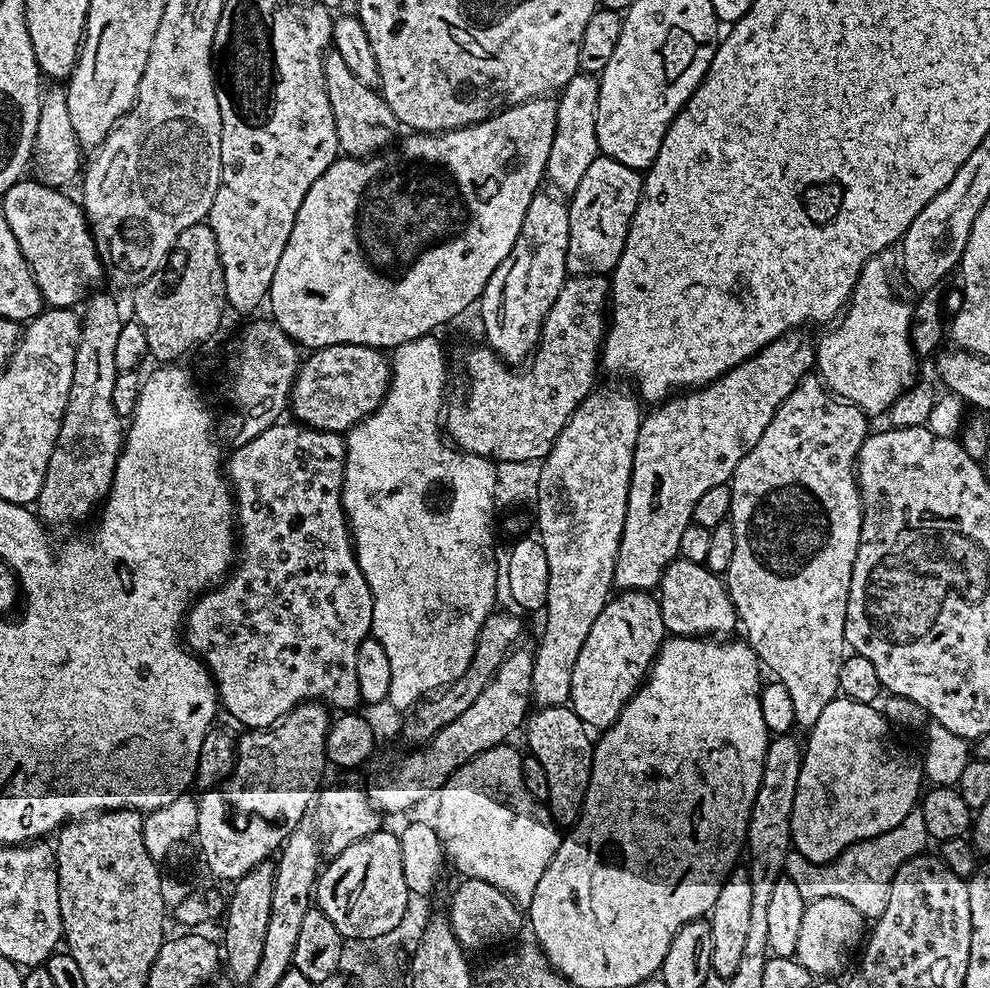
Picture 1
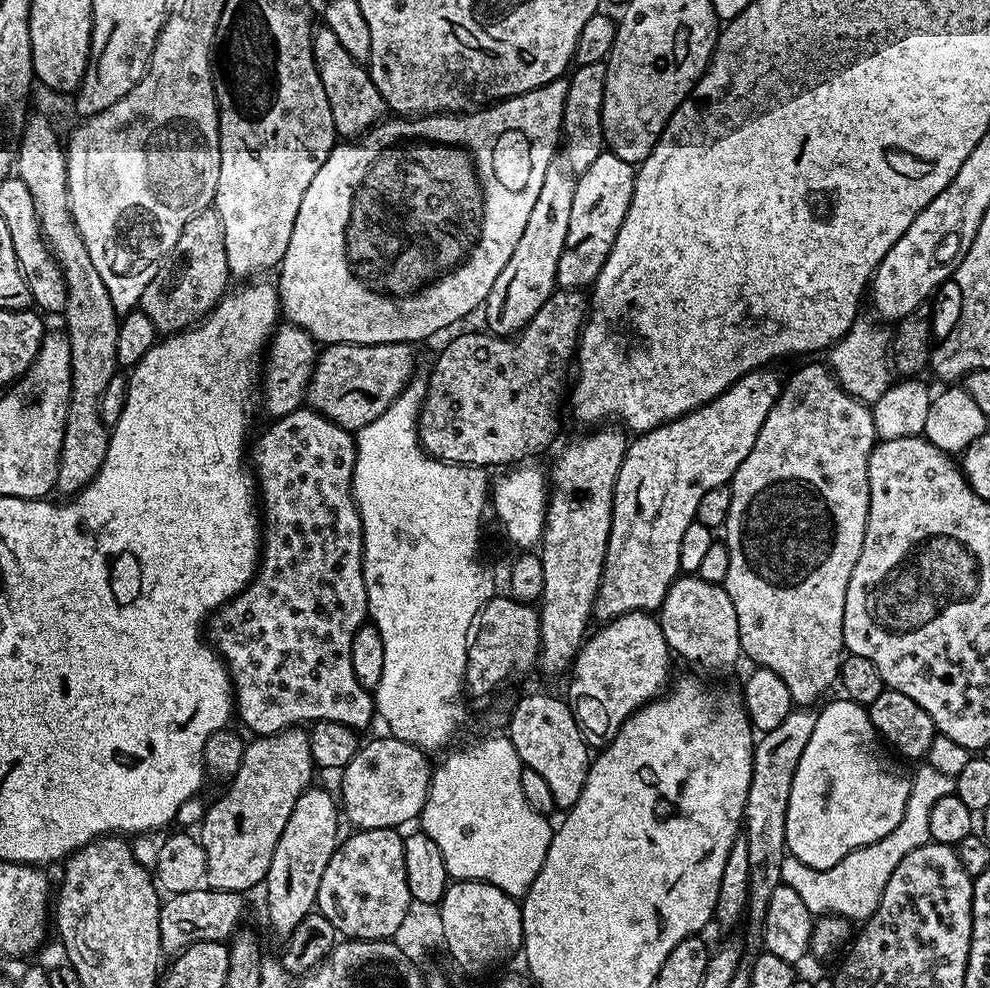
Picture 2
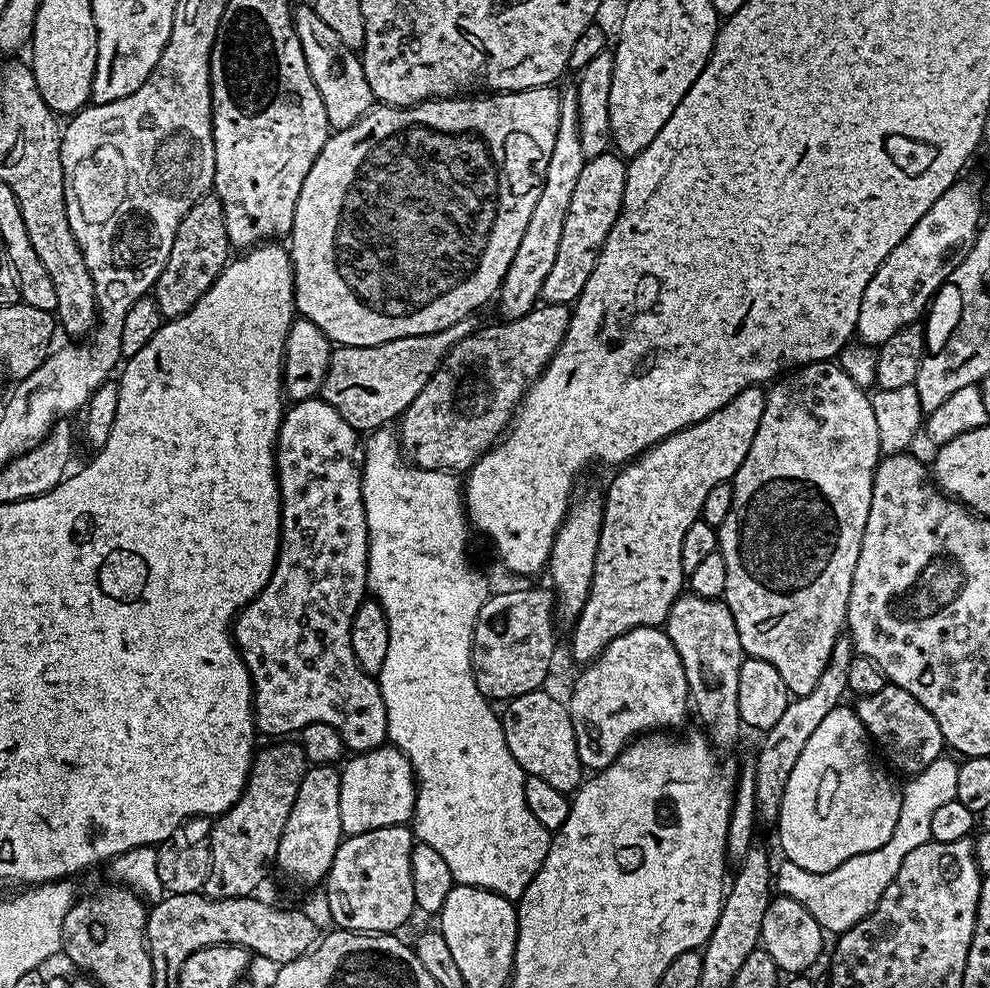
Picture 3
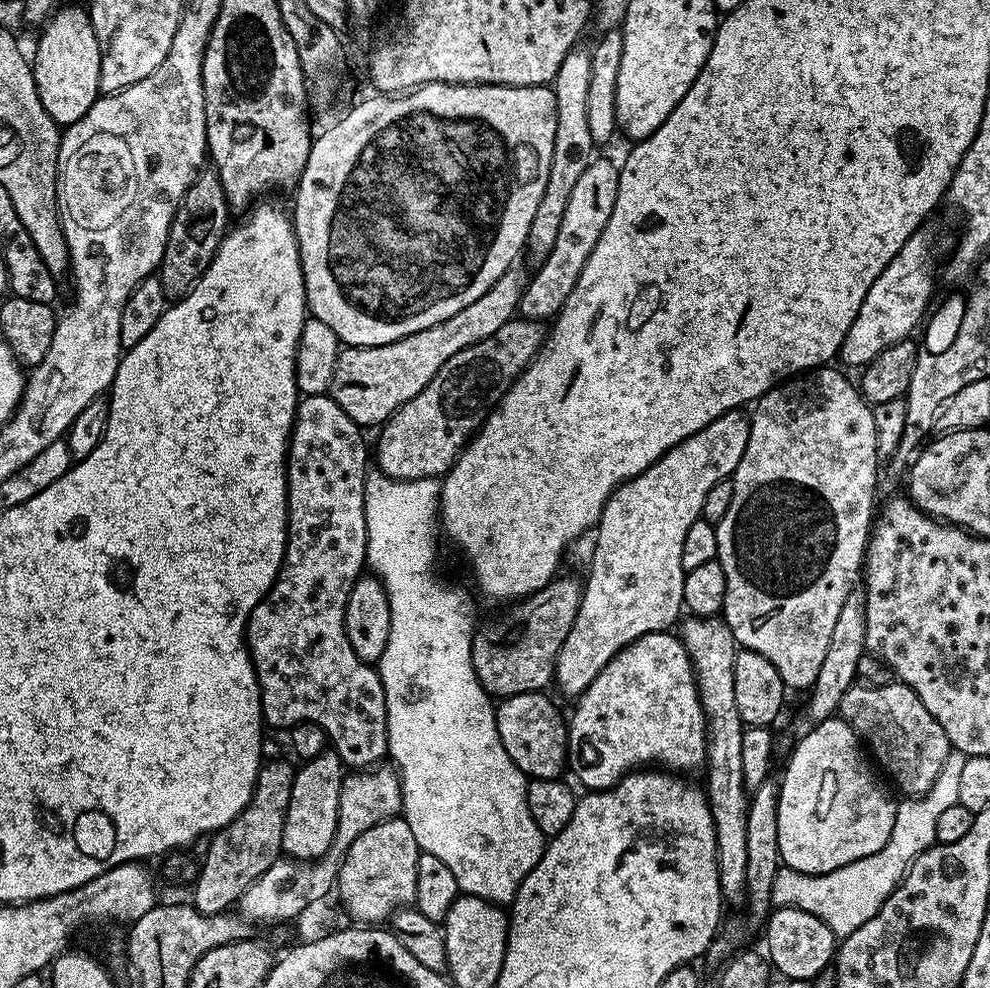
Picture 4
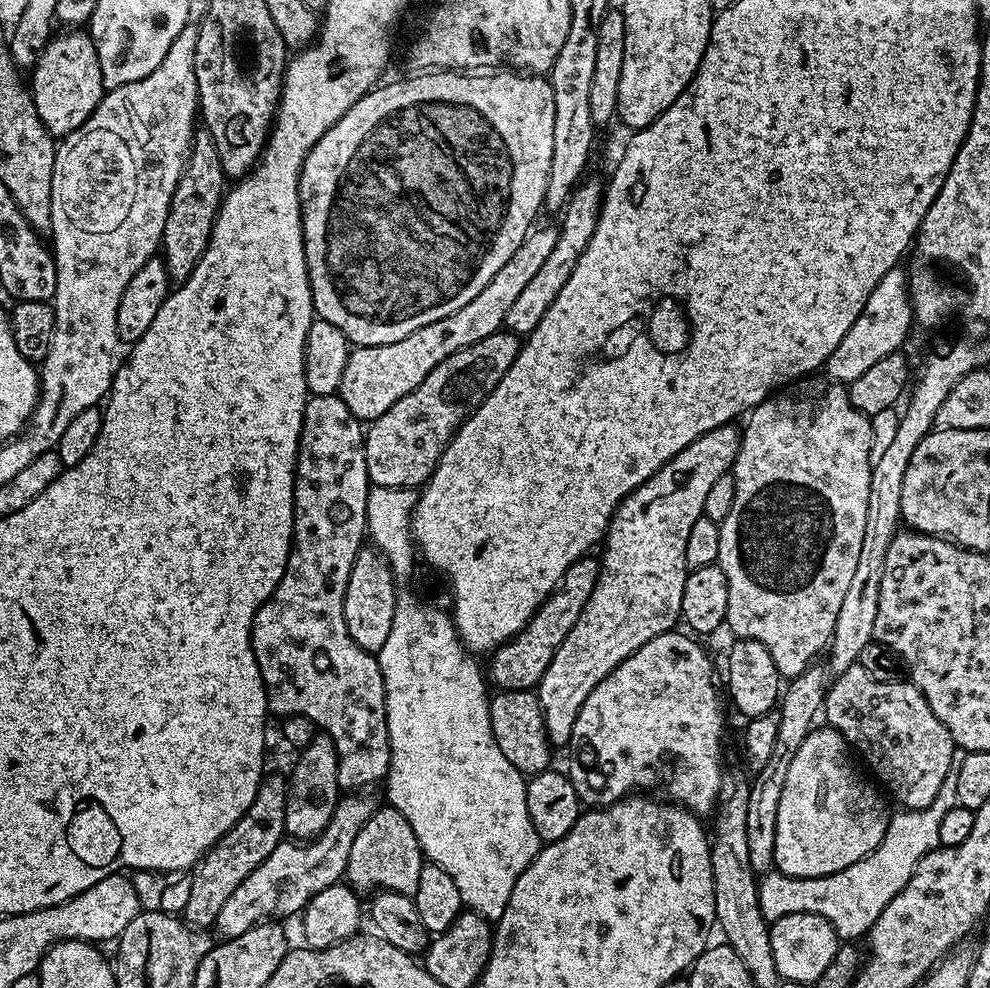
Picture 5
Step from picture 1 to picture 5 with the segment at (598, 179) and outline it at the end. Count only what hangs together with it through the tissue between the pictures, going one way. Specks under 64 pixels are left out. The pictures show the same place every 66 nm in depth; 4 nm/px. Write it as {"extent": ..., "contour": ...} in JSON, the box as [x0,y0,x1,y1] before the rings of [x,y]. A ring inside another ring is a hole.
{"extent":[503,178,605,334],"contour":[[[587,178],[581,179],[572,189],[572,196],[562,209],[564,221],[558,224],[554,250],[550,250],[550,255],[547,256],[546,263],[538,269],[538,274],[530,278],[530,283],[522,290],[522,294],[518,294],[510,310],[506,310],[503,327],[507,331],[527,334],[535,330],[538,322],[542,322],[542,314],[546,314],[550,302],[558,298],[558,290],[566,286],[566,278],[570,278],[578,258],[584,253],[594,234],[594,226],[600,217],[600,206],[604,202],[604,190],[605,185],[601,181],[599,184],[598,181]]]}

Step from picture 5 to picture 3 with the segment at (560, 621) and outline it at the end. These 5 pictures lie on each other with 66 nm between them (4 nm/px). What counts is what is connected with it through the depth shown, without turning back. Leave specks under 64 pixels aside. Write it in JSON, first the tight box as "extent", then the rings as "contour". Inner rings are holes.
{"extent":[471,588,556,702],"contour":[[[545,588],[495,591],[479,608],[472,635],[471,674],[483,697],[507,702],[545,685],[556,652],[555,593]]]}

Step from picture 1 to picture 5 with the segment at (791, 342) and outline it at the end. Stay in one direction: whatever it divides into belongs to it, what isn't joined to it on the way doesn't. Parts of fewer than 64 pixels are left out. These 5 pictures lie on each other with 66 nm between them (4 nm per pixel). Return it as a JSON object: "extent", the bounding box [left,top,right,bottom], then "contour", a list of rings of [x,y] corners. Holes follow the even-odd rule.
{"extent":[538,423,742,746],"contour":[[[735,423],[723,424],[706,434],[702,434],[694,442],[690,442],[690,446],[686,446],[678,455],[670,458],[670,462],[666,462],[660,467],[649,480],[642,482],[642,486],[638,486],[633,490],[616,507],[616,513],[613,514],[612,521],[608,523],[608,531],[602,540],[604,556],[602,555],[602,559],[599,561],[600,576],[597,578],[597,584],[594,586],[593,593],[590,594],[589,601],[586,602],[585,609],[582,610],[582,614],[579,615],[578,620],[574,623],[574,628],[570,630],[566,638],[563,638],[562,644],[558,646],[557,653],[551,659],[550,666],[546,667],[546,672],[542,675],[538,685],[538,695],[540,697],[540,705],[542,706],[542,714],[544,715],[544,725],[548,731],[549,744],[553,746],[559,746],[559,744],[561,746],[567,745],[568,739],[572,737],[574,722],[578,718],[578,710],[582,710],[582,702],[586,702],[586,698],[590,698],[590,690],[594,690],[594,686],[598,686],[598,682],[602,682],[602,678],[609,676],[627,656],[634,654],[646,642],[650,642],[650,638],[654,638],[663,632],[671,632],[677,627],[678,621],[681,619],[682,590],[686,586],[686,578],[690,571],[686,562],[686,537],[690,535],[690,526],[694,526],[694,522],[698,522],[698,518],[704,514],[706,493],[710,491],[710,486],[714,486],[714,482],[718,482],[718,478],[729,475],[732,471],[732,464],[735,462],[736,455],[740,449],[740,437],[742,435],[741,429],[736,427]]]}

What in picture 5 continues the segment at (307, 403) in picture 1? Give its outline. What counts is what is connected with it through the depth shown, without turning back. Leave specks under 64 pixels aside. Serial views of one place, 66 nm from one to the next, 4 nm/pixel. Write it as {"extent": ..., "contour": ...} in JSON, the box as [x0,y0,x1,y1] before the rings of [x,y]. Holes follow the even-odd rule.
{"extent":[339,227,557,422],"contour":[[[533,227],[528,237],[510,254],[510,262],[486,282],[484,289],[475,298],[470,298],[462,310],[454,310],[454,314],[446,314],[446,318],[438,318],[438,322],[430,322],[414,334],[402,338],[398,342],[379,344],[378,346],[356,346],[349,351],[346,370],[342,370],[342,382],[340,383],[339,395],[346,406],[350,406],[350,414],[354,414],[361,422],[371,422],[398,398],[410,394],[438,366],[438,362],[446,362],[450,354],[462,350],[466,346],[474,346],[474,342],[482,342],[482,338],[490,338],[490,334],[501,331],[504,325],[506,310],[522,294],[522,290],[530,283],[530,278],[538,274],[538,269],[546,263],[550,250],[554,250],[557,229]]]}

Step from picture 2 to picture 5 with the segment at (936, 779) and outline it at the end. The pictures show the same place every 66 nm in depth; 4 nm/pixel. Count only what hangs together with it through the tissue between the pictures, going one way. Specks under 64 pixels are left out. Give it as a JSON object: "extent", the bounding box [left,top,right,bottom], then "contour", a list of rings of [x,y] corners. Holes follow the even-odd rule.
{"extent":[759,747,968,942],"contour":[[[953,747],[952,769],[946,774],[946,782],[942,782],[942,790],[930,802],[928,808],[919,810],[900,810],[888,821],[888,829],[882,842],[865,860],[854,862],[854,866],[846,866],[846,870],[838,870],[834,874],[826,874],[818,878],[802,878],[787,876],[778,871],[763,873],[759,877],[760,909],[765,920],[771,922],[778,918],[786,918],[786,914],[809,912],[826,918],[835,930],[837,937],[844,942],[856,942],[867,937],[868,932],[878,922],[878,914],[886,910],[886,902],[898,894],[910,882],[910,874],[918,866],[920,859],[935,848],[941,847],[938,830],[942,826],[942,818],[951,808],[957,807],[956,791],[958,790],[958,768],[968,756],[964,748]]]}

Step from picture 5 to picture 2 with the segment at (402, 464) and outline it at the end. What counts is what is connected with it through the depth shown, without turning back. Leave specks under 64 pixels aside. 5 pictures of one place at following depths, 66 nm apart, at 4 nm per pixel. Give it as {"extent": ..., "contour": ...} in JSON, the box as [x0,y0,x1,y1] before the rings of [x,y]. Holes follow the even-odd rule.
{"extent":[418,290,590,469],"contour":[[[557,290],[553,292],[547,302],[530,318],[530,322],[515,336],[498,336],[487,330],[481,332],[464,332],[461,336],[456,336],[440,352],[440,357],[436,360],[436,365],[432,368],[432,378],[427,379],[428,392],[424,395],[424,405],[420,408],[420,423],[418,425],[418,435],[420,444],[429,456],[436,460],[444,460],[447,464],[470,464],[473,468],[487,469],[488,464],[508,464],[504,466],[514,466],[519,462],[524,462],[527,456],[532,456],[535,452],[542,452],[552,444],[552,439],[560,432],[560,395],[565,395],[564,379],[569,379],[570,365],[573,363],[576,349],[580,343],[580,331],[584,329],[584,322],[588,319],[588,309],[590,300],[583,291],[580,290]]]}

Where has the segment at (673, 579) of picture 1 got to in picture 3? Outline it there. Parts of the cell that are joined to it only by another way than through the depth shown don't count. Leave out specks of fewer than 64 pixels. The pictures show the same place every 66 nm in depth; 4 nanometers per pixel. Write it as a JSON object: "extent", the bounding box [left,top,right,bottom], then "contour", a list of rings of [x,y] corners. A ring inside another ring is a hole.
{"extent":[666,594,746,749],"contour":[[[682,594],[670,606],[670,614],[666,621],[666,631],[670,642],[674,642],[674,650],[678,650],[682,670],[686,670],[686,682],[690,693],[690,704],[694,716],[700,719],[699,727],[713,749],[732,748],[740,740],[742,725],[738,714],[738,670],[742,670],[742,662],[746,659],[744,647],[738,638],[738,626],[734,622],[734,614],[730,614],[728,605],[723,599],[702,598],[695,594]]]}

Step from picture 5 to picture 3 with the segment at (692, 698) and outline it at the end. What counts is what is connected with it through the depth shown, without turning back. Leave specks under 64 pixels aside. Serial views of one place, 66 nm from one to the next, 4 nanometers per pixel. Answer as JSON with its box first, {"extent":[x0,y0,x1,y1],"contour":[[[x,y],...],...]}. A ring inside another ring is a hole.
{"extent":[566,627,690,770],"contour":[[[663,627],[635,628],[626,634],[622,634],[618,638],[614,638],[604,647],[602,654],[591,661],[591,663],[589,663],[581,672],[584,673],[577,678],[576,685],[572,688],[572,697],[567,697],[566,703],[568,705],[570,718],[574,722],[574,730],[576,731],[580,767],[585,770],[599,770],[606,766],[610,766],[610,762],[614,762],[618,759],[621,750],[623,750],[631,741],[637,739],[641,734],[647,733],[657,726],[668,726],[664,724],[680,724],[687,716],[690,716],[690,693],[688,690],[688,683],[686,682],[686,670],[682,670],[682,662],[680,661],[678,650],[674,650],[674,642],[670,642],[667,631],[665,631]]]}

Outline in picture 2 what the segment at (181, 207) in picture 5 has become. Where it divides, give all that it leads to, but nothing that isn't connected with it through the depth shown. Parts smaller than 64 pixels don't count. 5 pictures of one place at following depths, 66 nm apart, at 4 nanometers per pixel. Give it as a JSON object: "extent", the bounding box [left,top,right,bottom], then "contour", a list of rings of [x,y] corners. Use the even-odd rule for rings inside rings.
{"extent":[139,210,230,334],"contour":[[[215,210],[194,214],[186,222],[186,230],[178,234],[171,256],[158,274],[142,290],[139,311],[154,322],[157,333],[175,334],[200,323],[212,307],[229,291],[230,273],[226,262],[226,234],[222,234],[222,218]]]}

